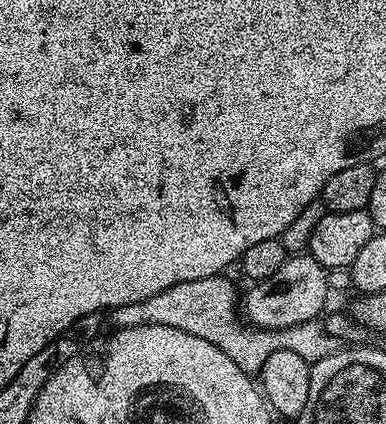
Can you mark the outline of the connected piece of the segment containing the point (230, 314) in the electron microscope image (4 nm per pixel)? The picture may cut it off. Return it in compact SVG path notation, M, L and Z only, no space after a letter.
M228 276L174 284L158 292L158 296L150 296L150 300L119 306L111 311L110 318L113 322L111 325L121 330L146 324L166 324L166 328L182 328L182 332L190 332L190 336L202 336L202 340L210 340L210 344L222 348L222 352L226 352L226 356L230 356L230 360L234 360L234 364L250 376L259 375L262 364L266 364L266 356L275 350L293 350L311 364L336 353L342 346L342 342L320 320L294 324L285 330L262 330L258 326L245 324L238 313L238 294L236 298L236 290Z

